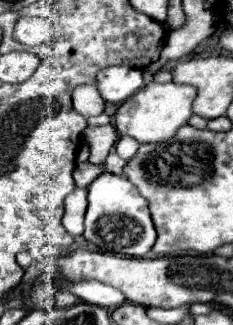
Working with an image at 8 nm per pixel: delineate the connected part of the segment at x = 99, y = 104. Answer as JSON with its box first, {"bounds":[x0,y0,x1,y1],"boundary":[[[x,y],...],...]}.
{"bounds":[72,84,106,118],"boundary":[[[82,84],[80,88],[74,88],[72,90],[72,104],[84,118],[102,114],[104,106],[106,106],[100,92],[92,84]]]}

